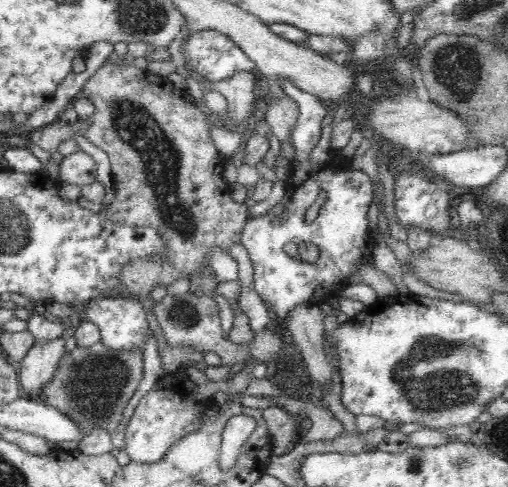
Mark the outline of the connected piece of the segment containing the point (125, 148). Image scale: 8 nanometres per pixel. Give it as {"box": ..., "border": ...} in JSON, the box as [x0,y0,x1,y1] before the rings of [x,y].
{"box":[30,60,247,303],"border":[[[118,60],[113,64],[105,62],[103,66],[87,80],[80,95],[87,97],[91,102],[93,102],[93,104],[95,104],[96,110],[93,116],[91,116],[87,121],[79,120],[73,124],[65,122],[62,118],[59,118],[50,125],[45,125],[43,128],[40,127],[33,130],[30,134],[30,140],[37,144],[37,146],[43,149],[46,153],[51,154],[59,150],[63,141],[72,139],[76,133],[87,137],[87,140],[91,142],[91,144],[94,144],[97,148],[101,148],[103,152],[106,152],[109,157],[110,168],[112,170],[112,179],[116,190],[116,198],[111,205],[108,206],[104,217],[107,220],[112,220],[114,223],[121,223],[127,226],[149,226],[156,228],[156,230],[160,232],[160,236],[164,238],[166,250],[168,250],[168,257],[165,262],[155,263],[153,260],[133,260],[133,263],[127,265],[122,270],[122,290],[129,291],[129,298],[137,299],[143,303],[144,300],[151,301],[151,292],[153,292],[153,289],[160,284],[167,288],[169,284],[173,284],[173,282],[177,282],[178,280],[189,280],[189,282],[191,282],[192,278],[195,277],[215,277],[215,279],[217,279],[217,285],[220,282],[223,282],[223,280],[220,280],[218,276],[216,276],[214,268],[212,268],[210,254],[213,249],[221,249],[221,251],[229,253],[233,245],[241,243],[242,230],[244,229],[247,221],[247,209],[245,203],[233,200],[233,197],[230,195],[230,187],[222,177],[226,166],[225,157],[217,150],[212,136],[209,134],[209,121],[207,120],[208,116],[204,108],[195,102],[190,92],[187,93],[185,89],[175,87],[175,85],[166,77],[152,74],[148,69],[143,71],[142,69],[137,68],[133,62],[125,64],[124,67],[121,67],[120,64],[118,64]]]}

